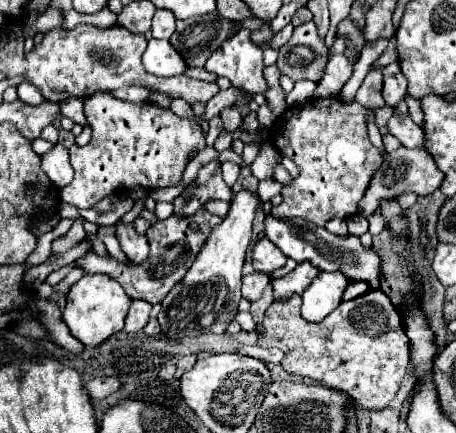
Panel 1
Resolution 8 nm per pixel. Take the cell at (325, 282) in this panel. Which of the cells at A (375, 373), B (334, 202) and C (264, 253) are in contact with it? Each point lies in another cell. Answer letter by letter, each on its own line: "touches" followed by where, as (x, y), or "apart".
A: touches (315, 321)
B: apart
C: apart

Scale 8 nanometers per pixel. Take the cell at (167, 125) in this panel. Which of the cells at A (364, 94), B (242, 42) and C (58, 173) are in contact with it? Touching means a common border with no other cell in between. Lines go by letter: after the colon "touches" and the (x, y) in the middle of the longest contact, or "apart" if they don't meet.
A: apart
B: apart
C: touches (71, 167)

